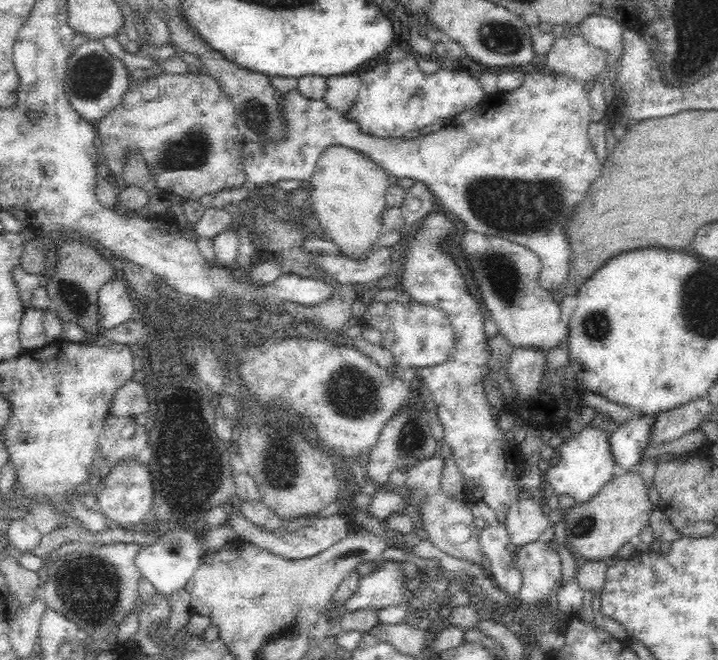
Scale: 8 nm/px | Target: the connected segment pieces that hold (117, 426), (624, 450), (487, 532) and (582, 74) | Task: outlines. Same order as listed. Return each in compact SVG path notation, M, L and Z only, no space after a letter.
M108 414L101 435L97 440L102 458L109 461L136 457L147 444L146 425L140 426L128 417L116 417Z
M639 414L618 424L610 440L615 464L625 471L636 472L635 466L642 462L644 450L652 442L656 419L656 415Z
M497 518L478 533L482 554L491 562L492 580L507 596L516 595L521 589L522 573L507 550L509 540L504 520Z
M581 34L558 37L545 53L545 72L564 75L578 82L588 82L604 73L604 51L588 44Z

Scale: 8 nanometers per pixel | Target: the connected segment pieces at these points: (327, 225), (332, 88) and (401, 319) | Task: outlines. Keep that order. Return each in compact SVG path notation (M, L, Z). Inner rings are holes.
M332 144L325 148L310 176L310 194L315 224L339 247L339 254L350 258L367 256L374 250L373 244L385 231L380 223L382 210L386 208L386 189L389 174L364 153L344 145Z
M347 73L327 78L327 89L323 99L330 108L347 113L356 102L360 88L357 73Z
M370 301L370 308L363 316L369 328L377 329L381 334L381 347L388 349L393 355L394 362L405 368L418 366L420 368L432 366L434 364L442 364L448 360L451 352L454 349L455 339L451 322L438 308L428 304L420 304L416 302L408 302L400 304L400 302L384 302Z

